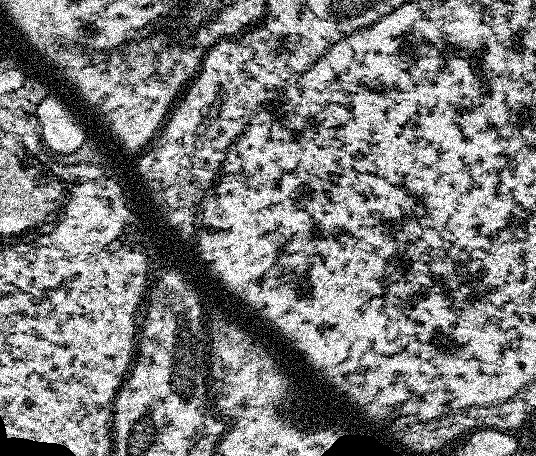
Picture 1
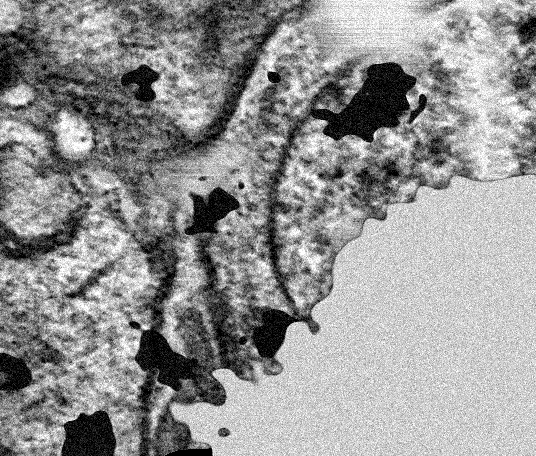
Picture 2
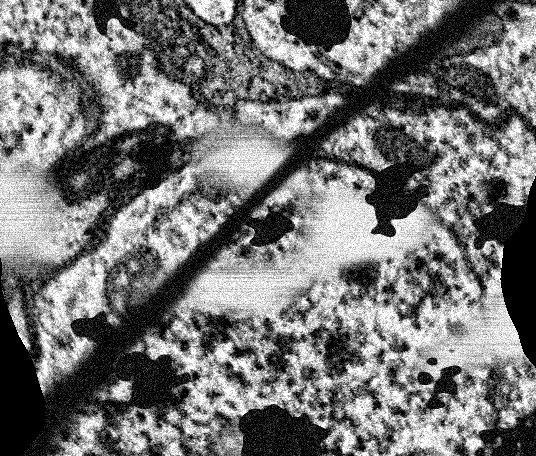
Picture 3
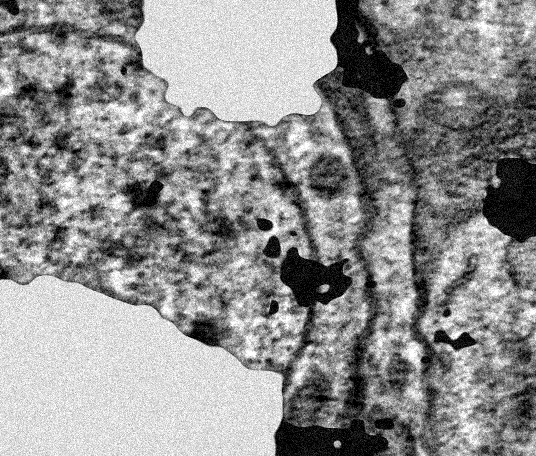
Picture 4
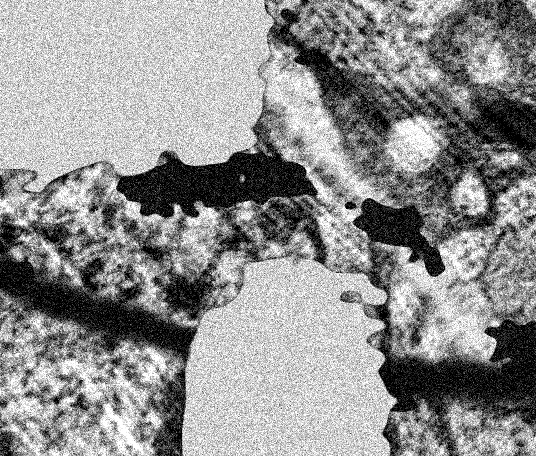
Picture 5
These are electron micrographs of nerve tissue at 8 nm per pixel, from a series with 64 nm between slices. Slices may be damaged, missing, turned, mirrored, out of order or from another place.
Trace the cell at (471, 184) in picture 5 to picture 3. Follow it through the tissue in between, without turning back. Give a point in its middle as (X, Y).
(214, 6)

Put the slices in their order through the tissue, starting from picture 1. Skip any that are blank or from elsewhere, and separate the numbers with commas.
1, 2, 3, 4, 5

